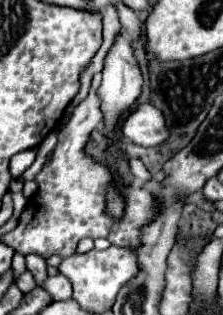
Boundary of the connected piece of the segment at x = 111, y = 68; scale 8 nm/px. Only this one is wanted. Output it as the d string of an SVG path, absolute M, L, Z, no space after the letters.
M118 36L118 40L114 42L114 46L110 48L106 62L104 62L104 70L102 70L102 86L98 90L98 96L102 100L102 112L104 112L104 126L102 132L108 134L114 140L114 126L116 120L122 112L126 112L130 106L134 106L134 102L140 96L140 88L142 88L142 74L138 68L138 62L132 56L132 48L130 42L124 36Z

